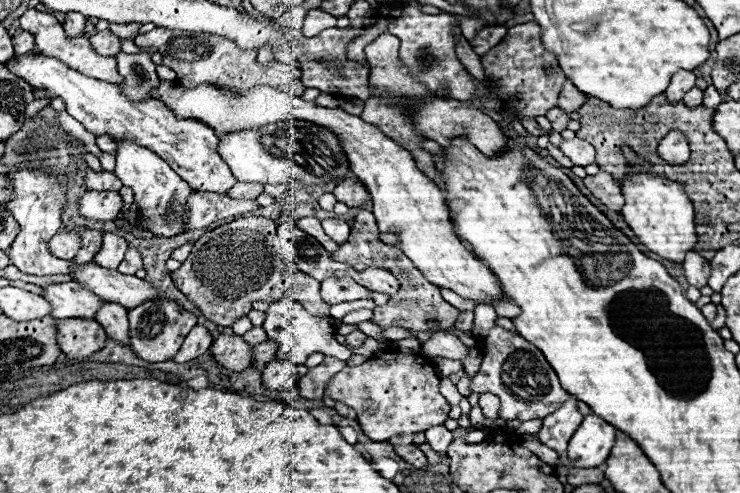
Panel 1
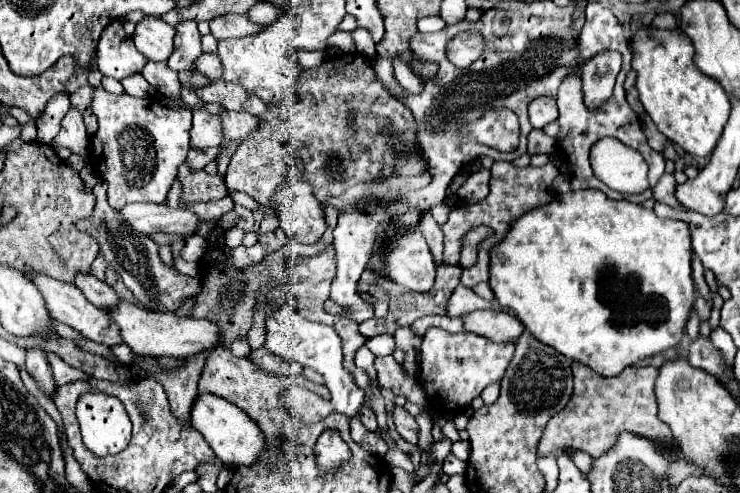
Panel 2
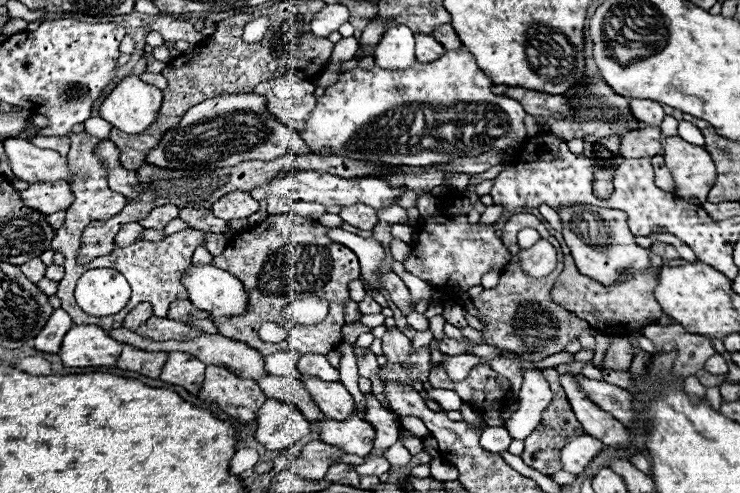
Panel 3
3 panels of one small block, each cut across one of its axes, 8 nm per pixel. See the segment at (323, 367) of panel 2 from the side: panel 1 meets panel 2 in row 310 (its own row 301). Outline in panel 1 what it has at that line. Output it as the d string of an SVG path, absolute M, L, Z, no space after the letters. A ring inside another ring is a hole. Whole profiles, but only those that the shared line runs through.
M292 296L282 298L282 302L272 302L270 308L266 310L266 320L262 324L262 328L266 330L268 338L278 342L278 358L280 360L292 360L294 364L304 364L306 358L314 352L322 352L326 356L336 356L340 360L348 360L352 354L364 354L364 356L382 356L384 354L384 344L370 338L370 344L364 344L360 348L344 348L338 340L336 340L336 328L330 326L328 318L320 318L320 316L312 316L310 312L306 312L302 308L302 304L298 300L294 300Z

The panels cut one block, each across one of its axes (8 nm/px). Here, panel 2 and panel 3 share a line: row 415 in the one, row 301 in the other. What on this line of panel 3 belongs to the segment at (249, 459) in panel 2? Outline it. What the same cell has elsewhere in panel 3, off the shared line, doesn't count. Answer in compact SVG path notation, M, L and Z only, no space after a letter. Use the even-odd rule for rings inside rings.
M190 264L184 270L182 284L188 290L190 302L196 308L200 308L200 310L210 312L212 316L238 316L240 312L244 312L244 308L248 304L248 298L246 298L246 292L244 292L242 282L236 276L232 276L230 272L224 272L224 270L216 268L214 264L204 264L204 266Z

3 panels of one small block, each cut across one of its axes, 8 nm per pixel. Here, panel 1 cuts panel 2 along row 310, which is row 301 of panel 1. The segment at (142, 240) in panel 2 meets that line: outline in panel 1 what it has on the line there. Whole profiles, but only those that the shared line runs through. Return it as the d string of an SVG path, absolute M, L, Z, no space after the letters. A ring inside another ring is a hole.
M152 300L144 302L142 306L128 310L128 320L130 320L130 342L132 350L148 360L148 362L166 362L176 356L180 350L180 344L184 342L184 336L196 326L196 318L186 312L182 306L178 306L174 300Z

